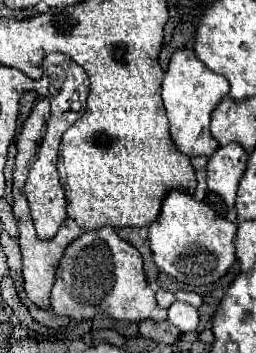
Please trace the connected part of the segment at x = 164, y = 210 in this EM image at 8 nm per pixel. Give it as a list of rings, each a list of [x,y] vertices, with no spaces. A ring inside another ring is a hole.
[[[171,190],[163,200],[159,218],[149,226],[149,246],[161,272],[179,282],[201,286],[223,278],[235,262],[235,234],[237,224],[215,214],[205,202],[197,202],[181,190]]]

